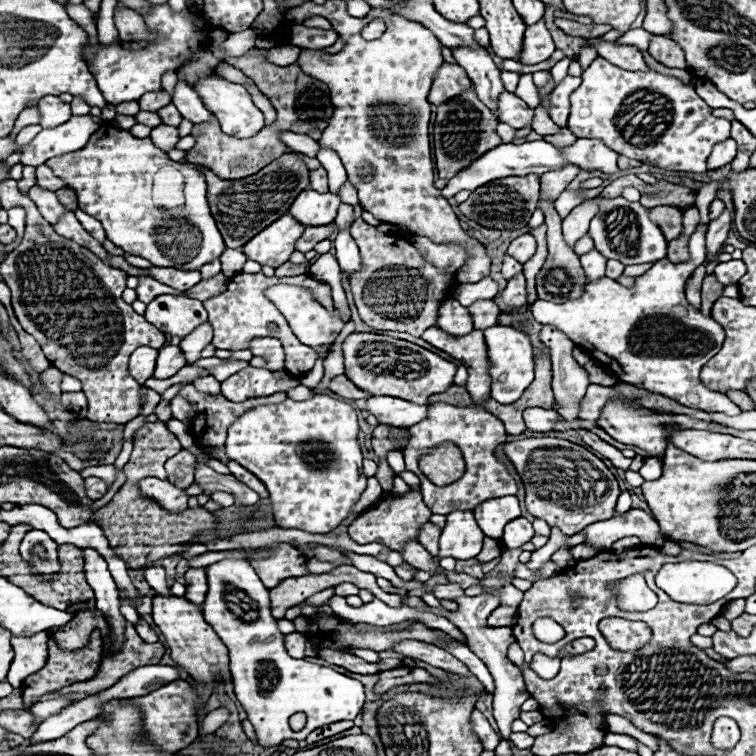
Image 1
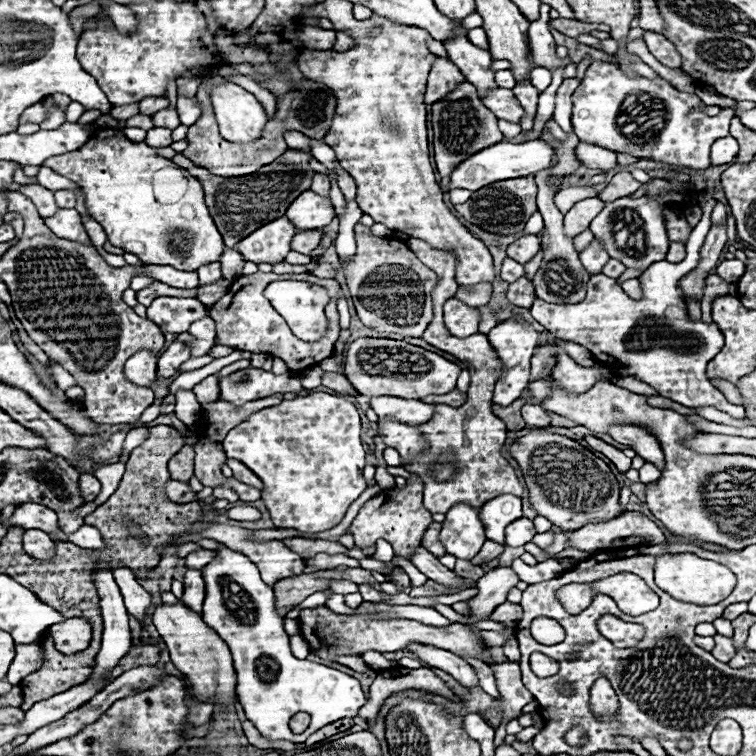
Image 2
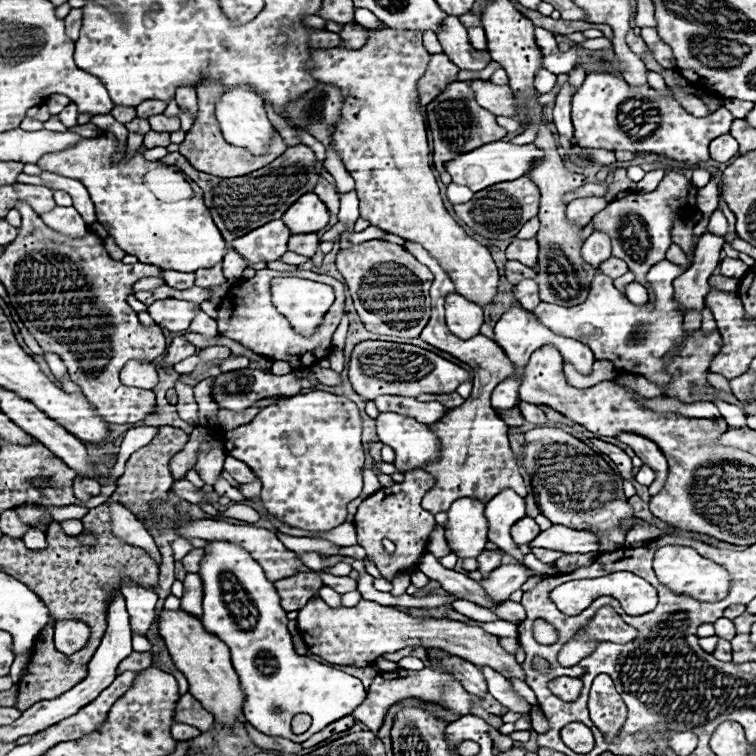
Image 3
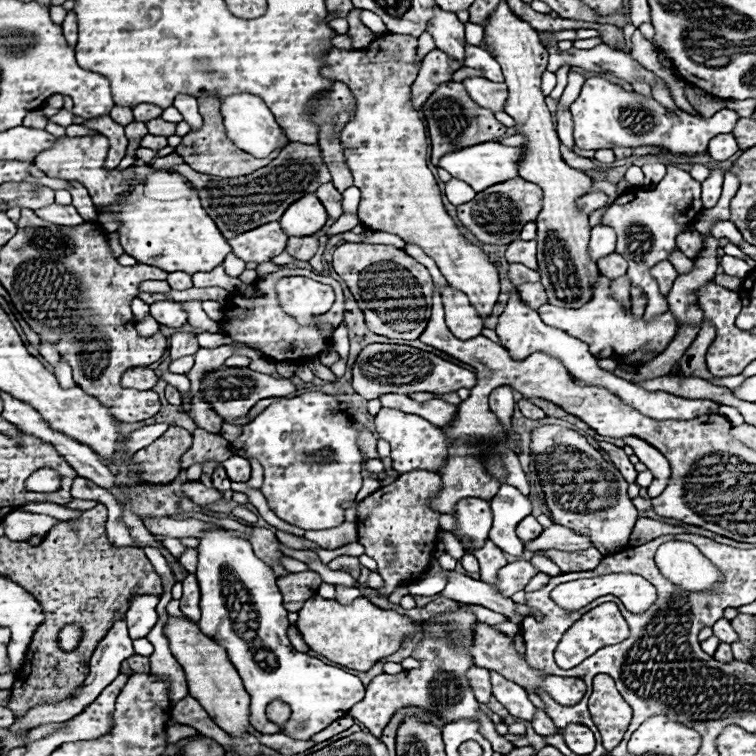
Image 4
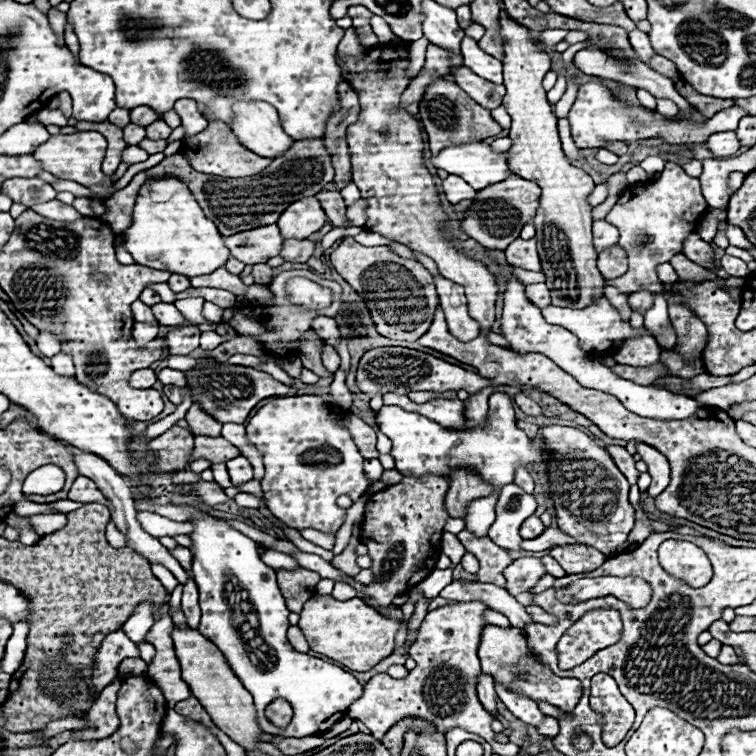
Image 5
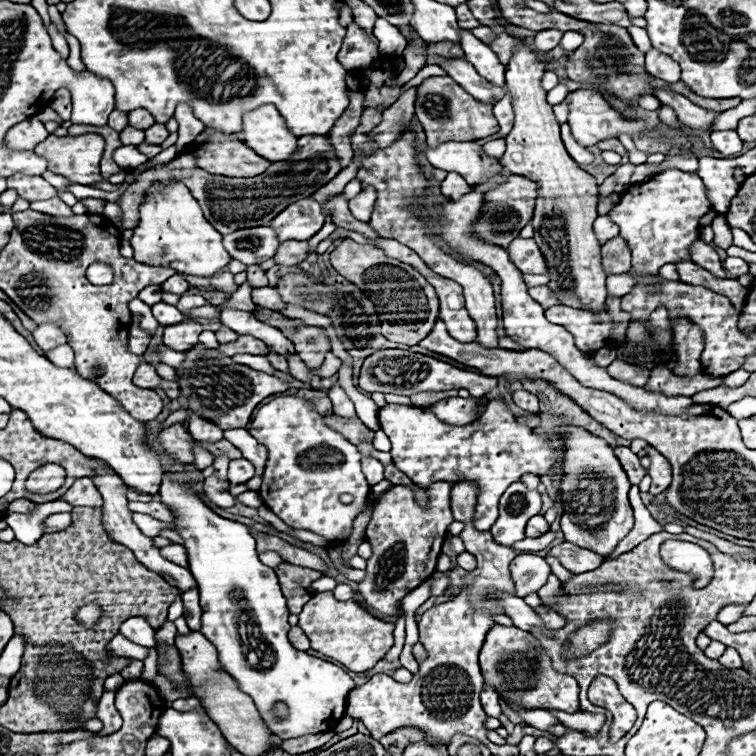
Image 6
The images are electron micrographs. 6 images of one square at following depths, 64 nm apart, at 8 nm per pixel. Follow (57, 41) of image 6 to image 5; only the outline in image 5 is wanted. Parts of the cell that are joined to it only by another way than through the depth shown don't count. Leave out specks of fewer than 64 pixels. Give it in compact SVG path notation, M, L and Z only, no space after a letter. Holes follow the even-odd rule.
M51 8L48 12L48 20L55 34L63 39L64 32L62 31L64 31L65 23L67 23L66 13L60 12L56 8Z

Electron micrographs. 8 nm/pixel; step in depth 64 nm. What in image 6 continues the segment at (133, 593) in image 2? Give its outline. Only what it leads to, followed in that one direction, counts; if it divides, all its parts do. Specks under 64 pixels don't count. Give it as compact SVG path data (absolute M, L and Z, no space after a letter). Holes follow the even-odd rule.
M128 618L122 626L120 626L120 634L124 638L128 638L134 644L140 646L148 646L154 648L156 640L154 640L154 628L150 628L150 624L144 618Z

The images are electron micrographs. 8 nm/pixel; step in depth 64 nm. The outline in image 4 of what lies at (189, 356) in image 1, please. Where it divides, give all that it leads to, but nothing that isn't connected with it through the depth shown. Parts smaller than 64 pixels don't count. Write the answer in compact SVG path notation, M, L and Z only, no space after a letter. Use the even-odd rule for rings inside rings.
M200 300L182 302L182 308L188 312L188 324L190 324L194 330L200 330L200 332L218 332L218 322L210 320L210 318L204 314Z

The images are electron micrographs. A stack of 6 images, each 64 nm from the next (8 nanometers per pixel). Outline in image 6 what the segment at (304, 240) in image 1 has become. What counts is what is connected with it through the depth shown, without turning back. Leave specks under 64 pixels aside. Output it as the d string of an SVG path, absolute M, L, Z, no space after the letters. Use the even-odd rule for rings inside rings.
M288 240L278 246L274 260L278 266L296 266L306 258L306 254L308 254L308 242Z

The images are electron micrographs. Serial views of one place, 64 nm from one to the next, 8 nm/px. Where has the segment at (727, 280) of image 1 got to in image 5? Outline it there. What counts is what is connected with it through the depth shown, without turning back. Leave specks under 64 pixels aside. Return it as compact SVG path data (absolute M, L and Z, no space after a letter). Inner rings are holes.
M724 254L724 258L720 260L722 268L730 274L730 276L736 276L736 278L746 278L750 274L750 270L746 268L746 262L740 260L740 258L734 258L734 256L728 256Z

